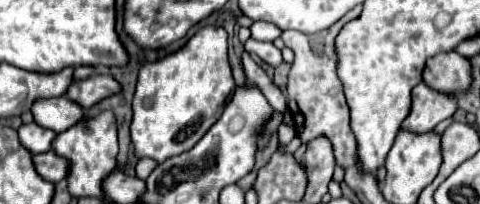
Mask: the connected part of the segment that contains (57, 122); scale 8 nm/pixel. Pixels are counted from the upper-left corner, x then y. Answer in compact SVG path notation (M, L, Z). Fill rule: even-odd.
M67 97L57 99L37 99L33 103L33 119L39 127L51 129L55 133L61 133L77 123L77 119L83 117L83 111L79 105L69 101Z

